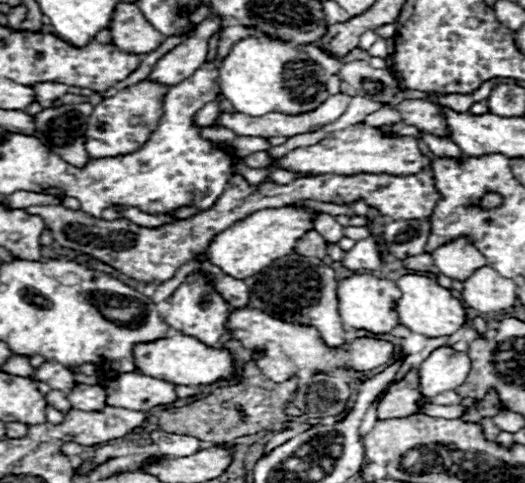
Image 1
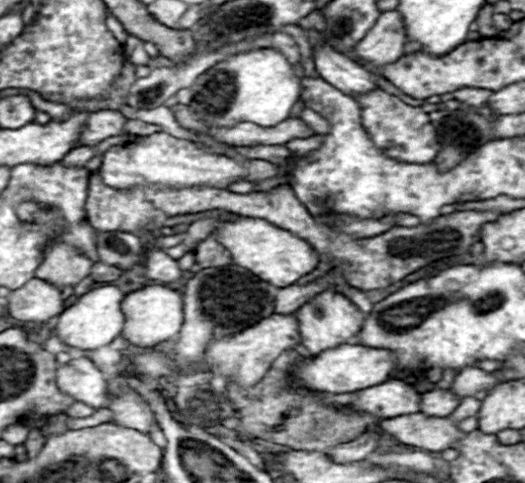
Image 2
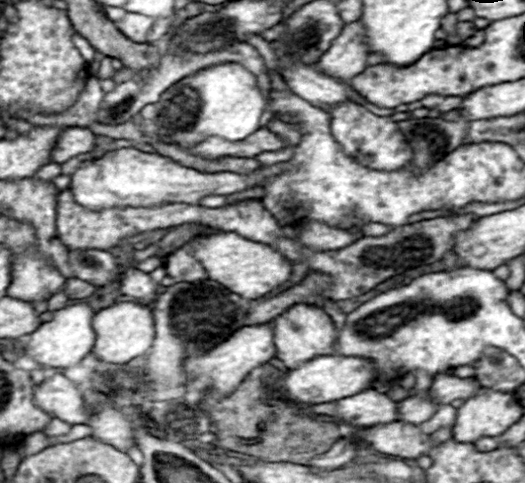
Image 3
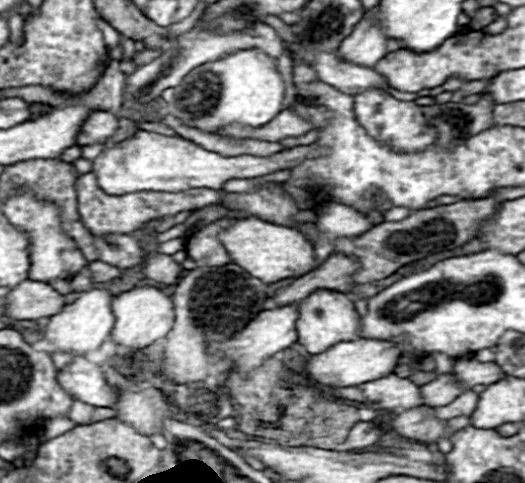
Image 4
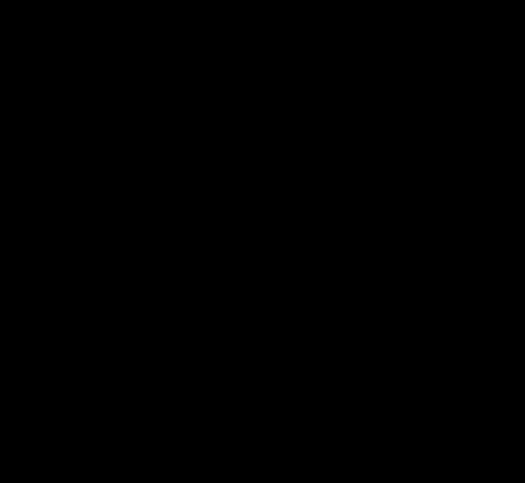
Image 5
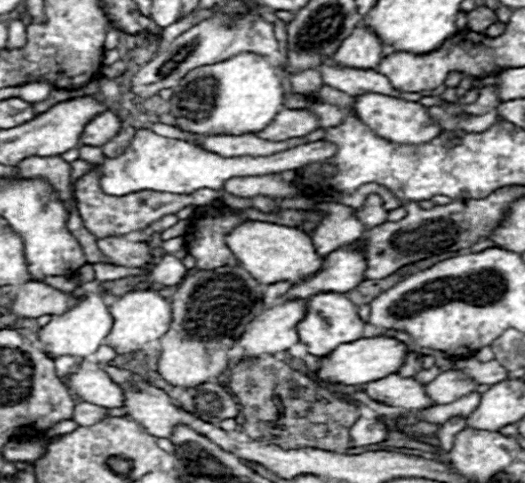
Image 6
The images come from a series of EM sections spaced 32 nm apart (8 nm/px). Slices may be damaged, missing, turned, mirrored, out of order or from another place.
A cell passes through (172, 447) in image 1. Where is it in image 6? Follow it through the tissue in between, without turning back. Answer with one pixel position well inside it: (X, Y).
(369, 431)

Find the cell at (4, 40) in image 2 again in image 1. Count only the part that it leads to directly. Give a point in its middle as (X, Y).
(510, 14)

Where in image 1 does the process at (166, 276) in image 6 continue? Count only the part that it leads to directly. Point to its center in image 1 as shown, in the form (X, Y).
(364, 256)

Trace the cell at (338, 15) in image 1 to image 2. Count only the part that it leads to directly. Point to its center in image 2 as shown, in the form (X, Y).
(193, 16)

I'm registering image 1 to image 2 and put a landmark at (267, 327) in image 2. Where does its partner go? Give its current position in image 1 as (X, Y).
(255, 318)

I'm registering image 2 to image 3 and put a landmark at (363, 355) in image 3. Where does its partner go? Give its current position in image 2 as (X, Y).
(390, 345)

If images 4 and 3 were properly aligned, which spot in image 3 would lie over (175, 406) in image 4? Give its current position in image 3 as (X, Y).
(155, 423)

